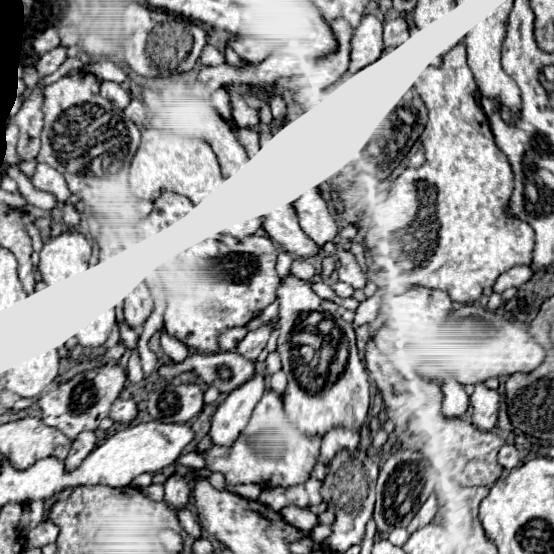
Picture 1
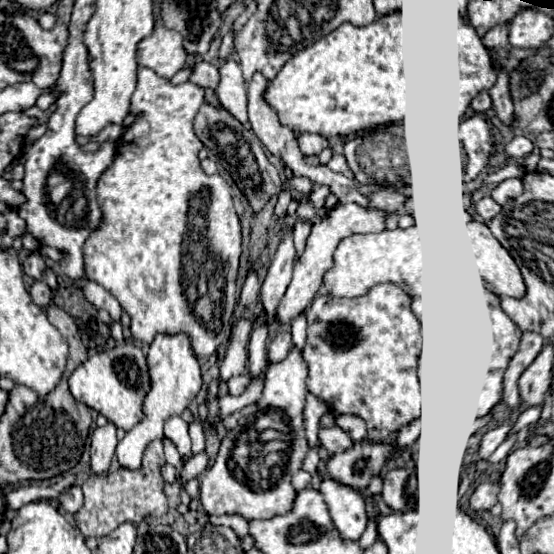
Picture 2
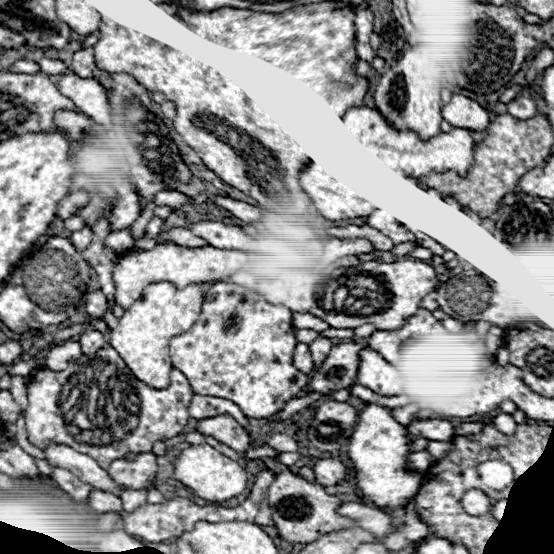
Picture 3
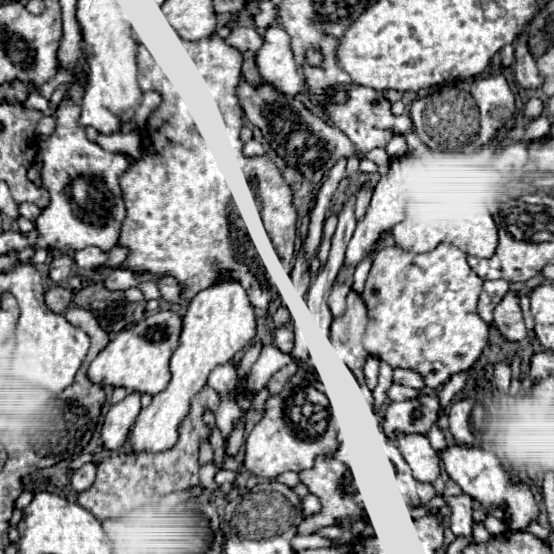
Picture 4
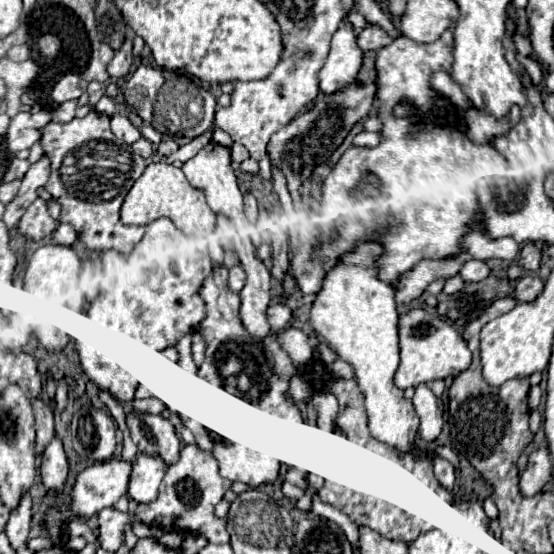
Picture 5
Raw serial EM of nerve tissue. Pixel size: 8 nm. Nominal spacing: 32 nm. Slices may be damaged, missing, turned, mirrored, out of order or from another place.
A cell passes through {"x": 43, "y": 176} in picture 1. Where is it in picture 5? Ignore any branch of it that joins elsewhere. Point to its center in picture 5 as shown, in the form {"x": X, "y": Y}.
{"x": 34, "y": 222}

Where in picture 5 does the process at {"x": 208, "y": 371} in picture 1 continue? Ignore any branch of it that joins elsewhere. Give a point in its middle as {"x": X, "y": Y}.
{"x": 152, "y": 435}

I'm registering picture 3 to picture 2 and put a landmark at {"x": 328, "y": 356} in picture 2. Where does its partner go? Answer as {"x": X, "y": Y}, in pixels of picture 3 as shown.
{"x": 254, "y": 317}

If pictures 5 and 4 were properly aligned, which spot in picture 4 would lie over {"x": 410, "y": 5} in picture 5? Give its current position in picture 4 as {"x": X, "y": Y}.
{"x": 208, "y": 3}

